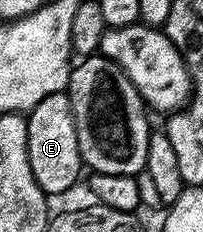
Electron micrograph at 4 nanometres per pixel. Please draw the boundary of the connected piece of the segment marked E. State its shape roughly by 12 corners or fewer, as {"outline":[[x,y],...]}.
{"outline":[[54,93],[26,114],[29,167],[48,195],[85,166],[73,107]]}

